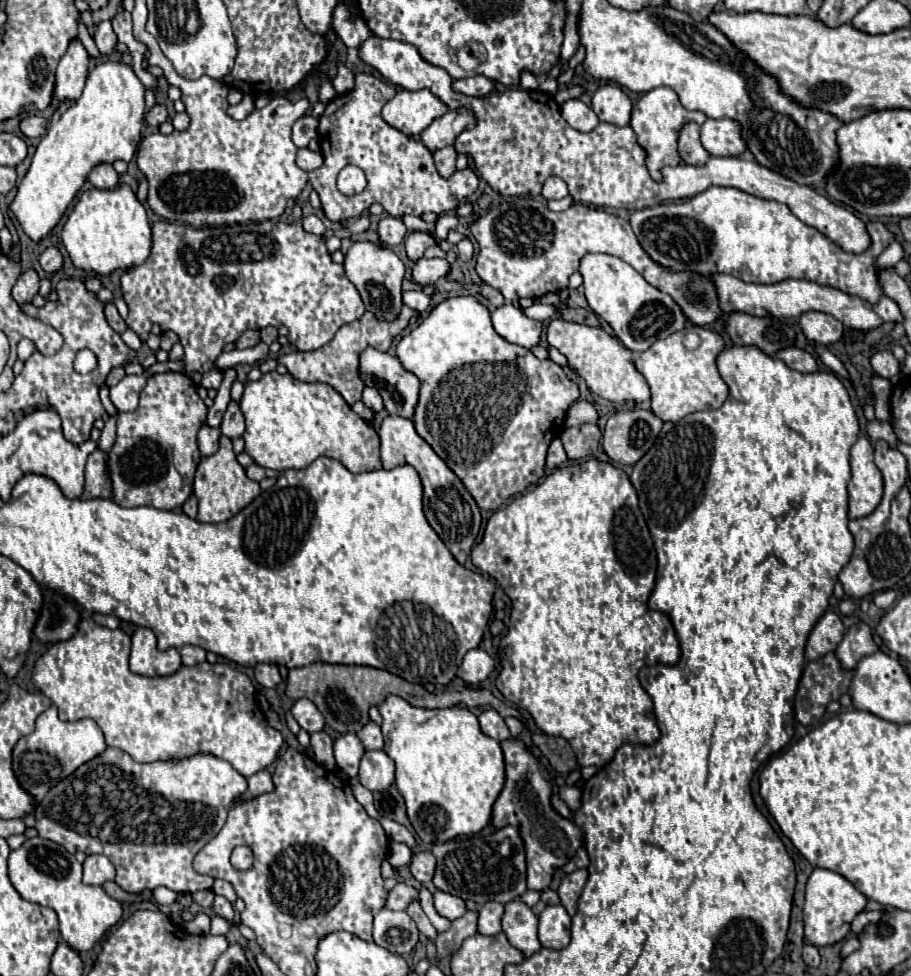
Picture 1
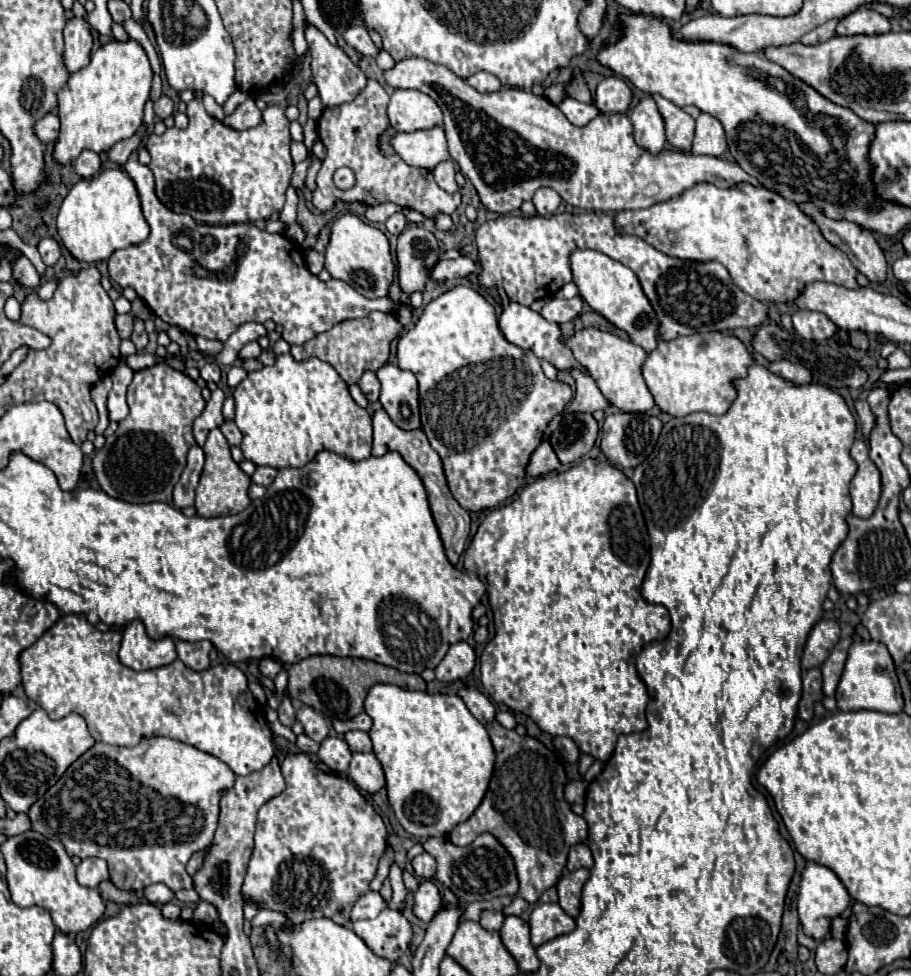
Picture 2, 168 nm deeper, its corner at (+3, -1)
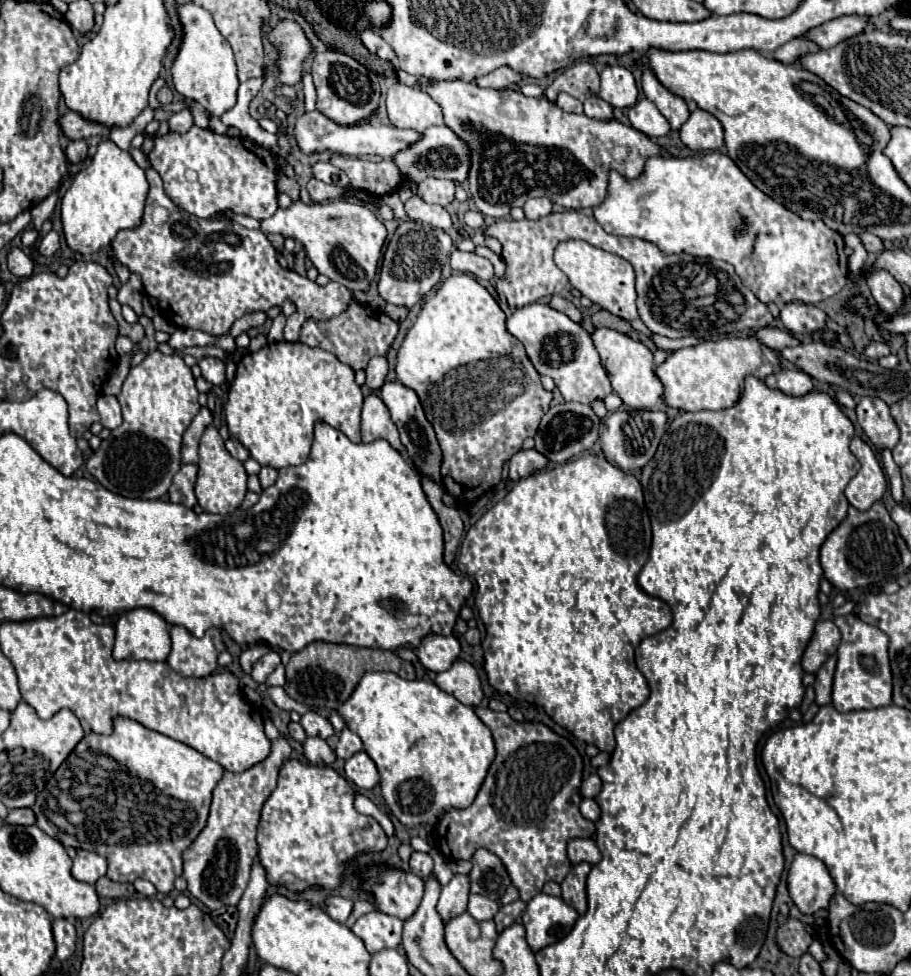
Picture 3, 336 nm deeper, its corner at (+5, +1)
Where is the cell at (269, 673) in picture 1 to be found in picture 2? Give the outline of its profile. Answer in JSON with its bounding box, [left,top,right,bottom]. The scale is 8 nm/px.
[259,657,283,679]

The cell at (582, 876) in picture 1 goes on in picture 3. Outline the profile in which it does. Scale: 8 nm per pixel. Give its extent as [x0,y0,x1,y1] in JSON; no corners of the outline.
[561,863,591,915]

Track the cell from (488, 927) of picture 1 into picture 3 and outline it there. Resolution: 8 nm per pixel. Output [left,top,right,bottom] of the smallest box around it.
[467,895,499,921]

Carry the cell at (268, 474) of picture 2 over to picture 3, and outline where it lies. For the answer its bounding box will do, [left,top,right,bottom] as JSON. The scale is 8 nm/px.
[259,467,277,489]

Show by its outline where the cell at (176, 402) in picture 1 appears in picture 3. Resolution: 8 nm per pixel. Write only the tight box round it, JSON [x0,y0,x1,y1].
[87,353,201,499]

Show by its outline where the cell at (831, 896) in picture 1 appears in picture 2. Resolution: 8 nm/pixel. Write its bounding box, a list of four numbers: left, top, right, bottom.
[797,863,851,939]

